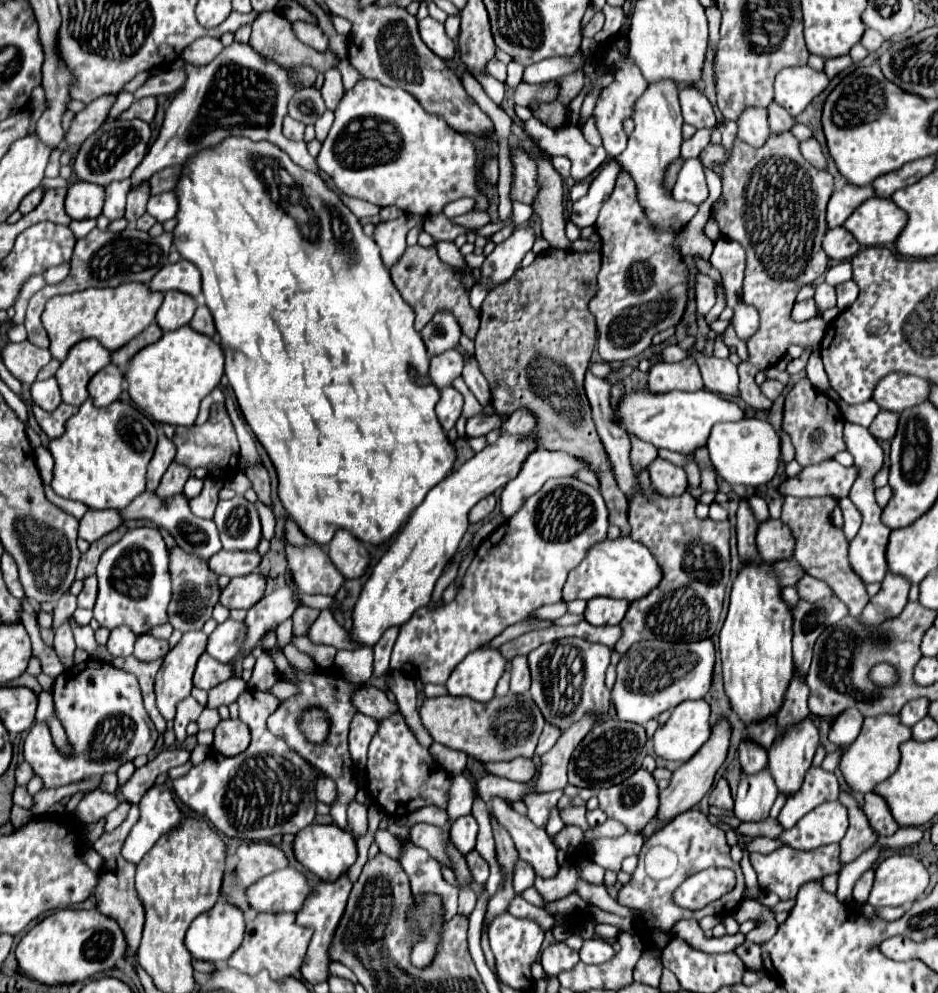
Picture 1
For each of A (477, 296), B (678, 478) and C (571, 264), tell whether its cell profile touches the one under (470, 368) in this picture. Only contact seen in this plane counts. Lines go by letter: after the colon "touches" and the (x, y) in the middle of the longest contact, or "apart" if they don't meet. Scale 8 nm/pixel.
A: apart
B: apart
C: touches (486, 379)

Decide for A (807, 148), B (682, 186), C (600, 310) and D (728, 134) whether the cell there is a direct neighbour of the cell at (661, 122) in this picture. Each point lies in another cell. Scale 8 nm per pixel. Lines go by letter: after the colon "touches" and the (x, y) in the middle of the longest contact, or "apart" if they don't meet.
A: apart
B: touches (680, 200)
C: touches (642, 206)
D: apart

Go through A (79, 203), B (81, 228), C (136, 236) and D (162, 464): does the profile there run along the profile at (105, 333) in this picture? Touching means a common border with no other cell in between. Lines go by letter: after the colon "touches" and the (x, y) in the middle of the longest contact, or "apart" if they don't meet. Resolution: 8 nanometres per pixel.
A: apart
B: apart
C: touches (74, 292)
D: apart

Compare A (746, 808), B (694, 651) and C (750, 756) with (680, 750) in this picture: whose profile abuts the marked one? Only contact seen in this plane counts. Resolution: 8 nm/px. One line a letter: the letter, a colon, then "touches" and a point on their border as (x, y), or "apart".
A: apart
B: touches (686, 700)
C: apart

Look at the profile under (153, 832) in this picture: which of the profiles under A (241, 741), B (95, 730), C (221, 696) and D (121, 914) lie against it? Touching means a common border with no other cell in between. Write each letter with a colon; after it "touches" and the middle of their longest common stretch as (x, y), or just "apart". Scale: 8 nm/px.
A: apart
B: apart
C: apart
D: touches (127, 837)

